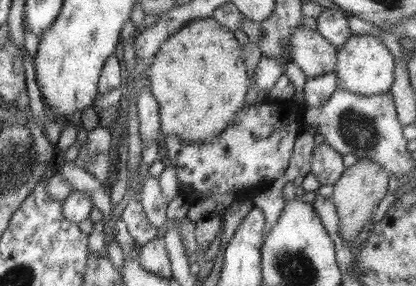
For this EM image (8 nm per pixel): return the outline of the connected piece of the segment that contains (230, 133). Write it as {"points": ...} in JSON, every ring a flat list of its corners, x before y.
{"points":[[268,102,256,105,243,105,235,114,231,124,225,128,223,134,203,143,188,143,175,136,164,138,169,164,175,167,175,174,180,182,180,195,186,206,194,202,205,200,215,194,237,193,240,191,255,191,260,187,270,187,273,181,281,179,287,170,294,142,299,135,299,125,304,108,297,102]]}

